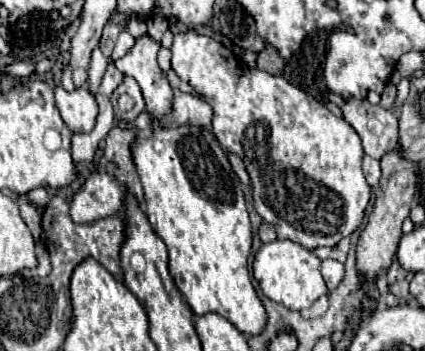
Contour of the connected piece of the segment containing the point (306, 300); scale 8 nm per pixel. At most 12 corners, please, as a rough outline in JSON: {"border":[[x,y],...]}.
{"border":[[290,239],[262,245],[262,293],[292,311],[328,295],[320,259]]}

